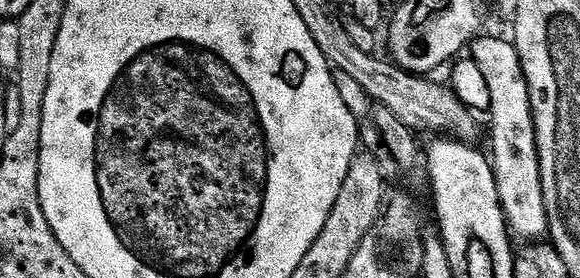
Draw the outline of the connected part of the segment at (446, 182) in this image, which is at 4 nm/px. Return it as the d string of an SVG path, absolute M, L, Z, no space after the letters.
M434 139L430 150L424 153L424 169L430 172L430 185L434 188L434 209L438 212L440 240L446 246L447 259L452 260L454 253L506 253L506 257L515 257L516 249L512 244L510 230L506 227L506 217L502 213L502 204L498 198L498 188L494 178L494 166L487 154L473 149L470 143L462 139Z

